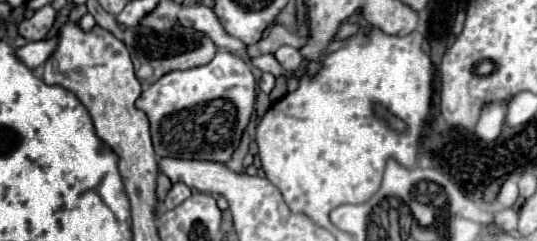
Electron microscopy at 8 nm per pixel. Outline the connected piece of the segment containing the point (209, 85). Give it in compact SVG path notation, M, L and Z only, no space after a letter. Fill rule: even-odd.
M219 50L217 56L197 68L173 70L153 82L137 100L151 122L151 138L159 158L185 158L229 162L239 148L241 136L253 114L255 104L255 78L249 64L227 52Z

